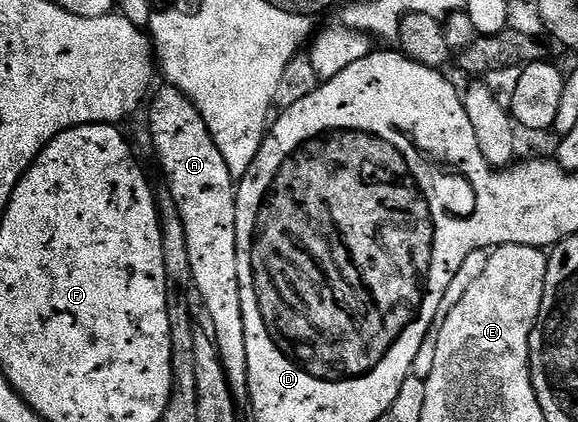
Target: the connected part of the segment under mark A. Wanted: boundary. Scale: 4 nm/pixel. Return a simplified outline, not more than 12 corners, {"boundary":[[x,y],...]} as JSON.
{"boundary":[[152,95],[149,134],[234,399],[249,397],[235,180],[197,102]]}

